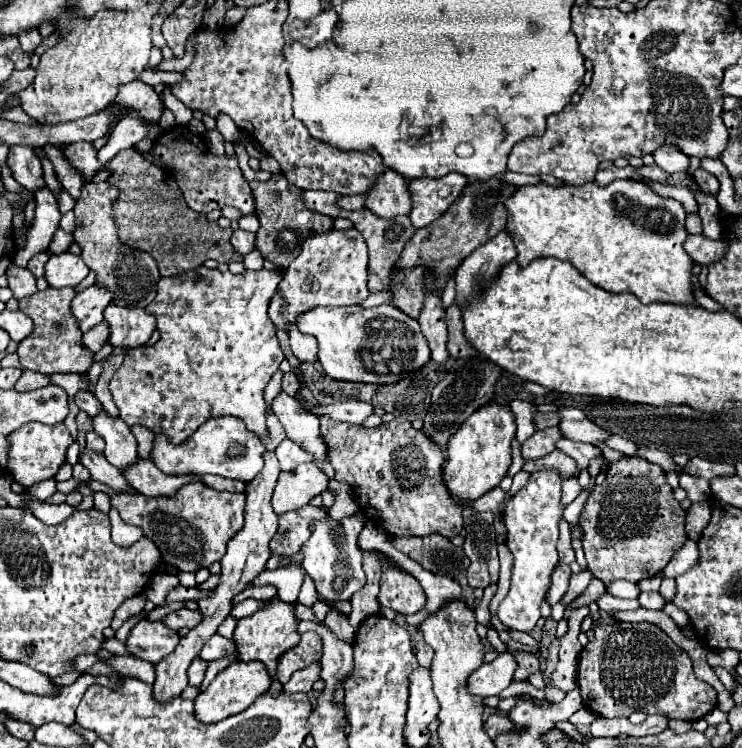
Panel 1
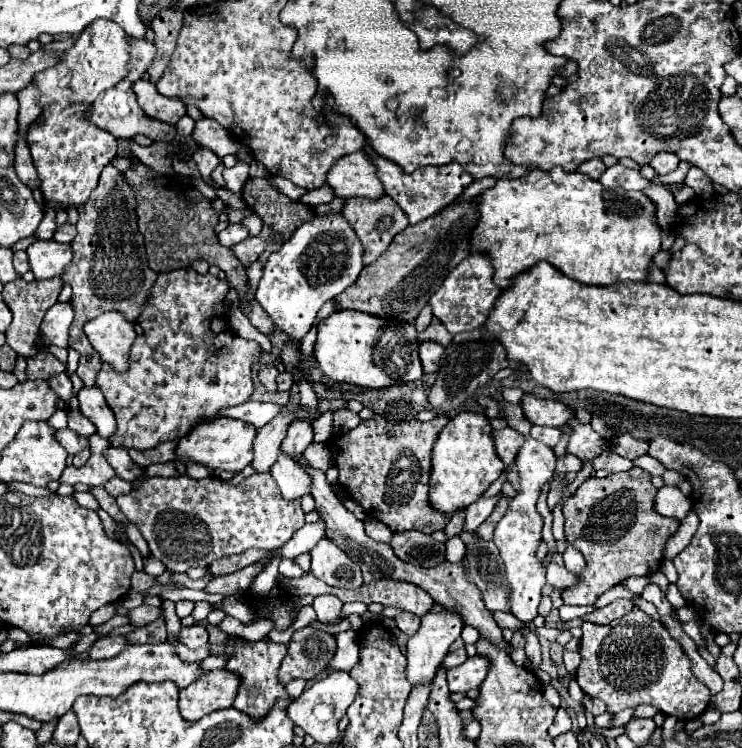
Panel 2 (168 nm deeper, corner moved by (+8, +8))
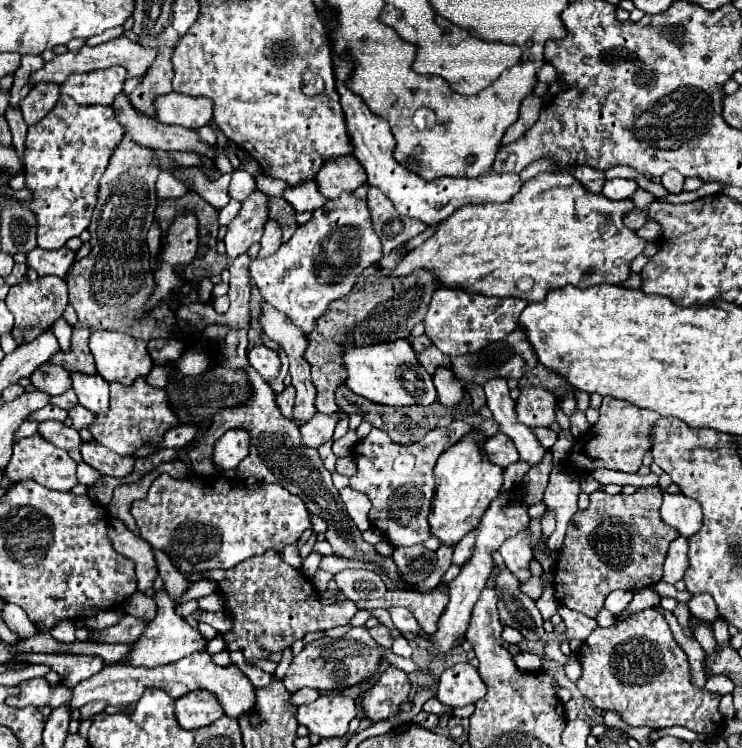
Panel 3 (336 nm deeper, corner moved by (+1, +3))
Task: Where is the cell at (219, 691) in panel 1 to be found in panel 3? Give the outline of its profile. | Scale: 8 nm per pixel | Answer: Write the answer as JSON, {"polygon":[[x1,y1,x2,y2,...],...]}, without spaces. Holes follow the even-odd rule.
{"polygon":[[199,689,193,693,187,693,177,699,177,721,183,729,199,729,207,727,219,717,223,717,221,703,215,701,213,693]]}

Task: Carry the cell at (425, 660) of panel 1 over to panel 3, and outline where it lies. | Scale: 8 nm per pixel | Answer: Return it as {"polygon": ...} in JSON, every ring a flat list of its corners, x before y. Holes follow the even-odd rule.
{"polygon":[[395,607,395,609,389,609,389,613,391,613,391,619,393,619,395,627,401,633,413,635,413,637,417,637,421,633,421,625,417,625,417,619,413,617,413,613,409,613,409,609]]}

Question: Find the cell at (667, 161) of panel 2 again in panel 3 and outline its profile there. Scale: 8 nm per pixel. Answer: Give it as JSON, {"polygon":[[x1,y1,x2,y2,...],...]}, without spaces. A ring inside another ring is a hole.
{"polygon":[[669,171,661,177,661,185,671,193,681,193,683,181,685,181,685,177,681,177,681,173,677,173,677,171]]}

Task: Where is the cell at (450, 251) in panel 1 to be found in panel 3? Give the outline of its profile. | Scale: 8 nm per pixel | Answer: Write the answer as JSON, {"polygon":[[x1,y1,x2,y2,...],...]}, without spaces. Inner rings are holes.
{"polygon":[[417,269,409,277,393,275,367,275,359,277,353,293,333,301,327,313,317,321,317,329,307,335,309,349,305,353,307,363,311,365,311,381,317,387,315,407,319,413,335,413,339,407,335,403,335,389,345,381,345,367,341,359,339,345,365,345,365,343,383,343,409,337,411,329,425,319,429,301,433,293,441,287,435,273,427,269]]}

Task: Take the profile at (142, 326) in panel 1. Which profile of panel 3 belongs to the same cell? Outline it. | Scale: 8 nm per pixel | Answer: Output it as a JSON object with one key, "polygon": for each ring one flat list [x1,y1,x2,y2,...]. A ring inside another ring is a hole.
{"polygon":[[101,329,89,339,91,353,99,375,105,381,131,385,139,375,147,375,153,361,147,351,147,341,129,337,125,333]]}

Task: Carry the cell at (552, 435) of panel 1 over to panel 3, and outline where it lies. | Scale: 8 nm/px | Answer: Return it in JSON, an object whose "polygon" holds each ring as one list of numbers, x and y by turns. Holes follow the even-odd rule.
{"polygon":[[497,433,485,441,485,453,491,463,501,465,501,467,507,467,507,465,519,461,519,453,517,453,513,441,503,433]]}

